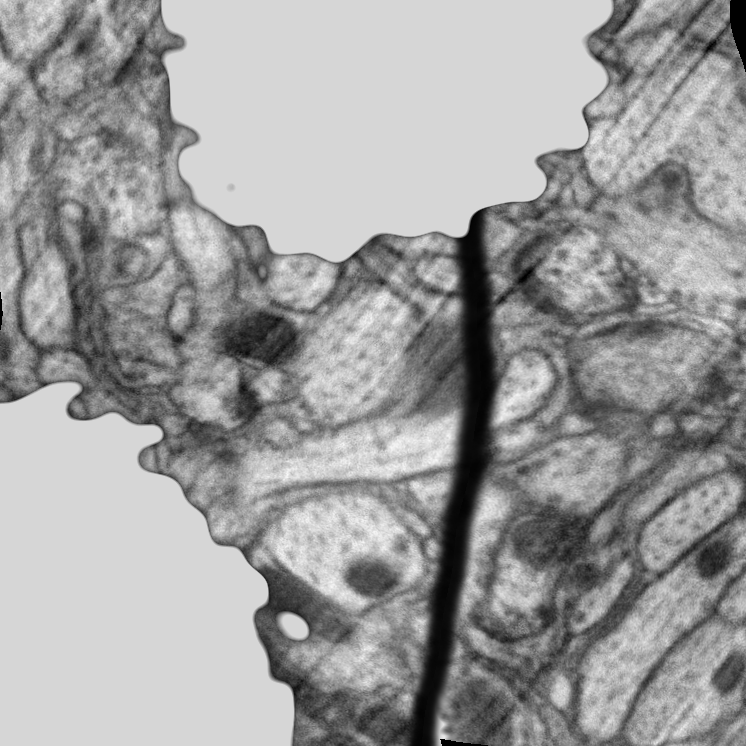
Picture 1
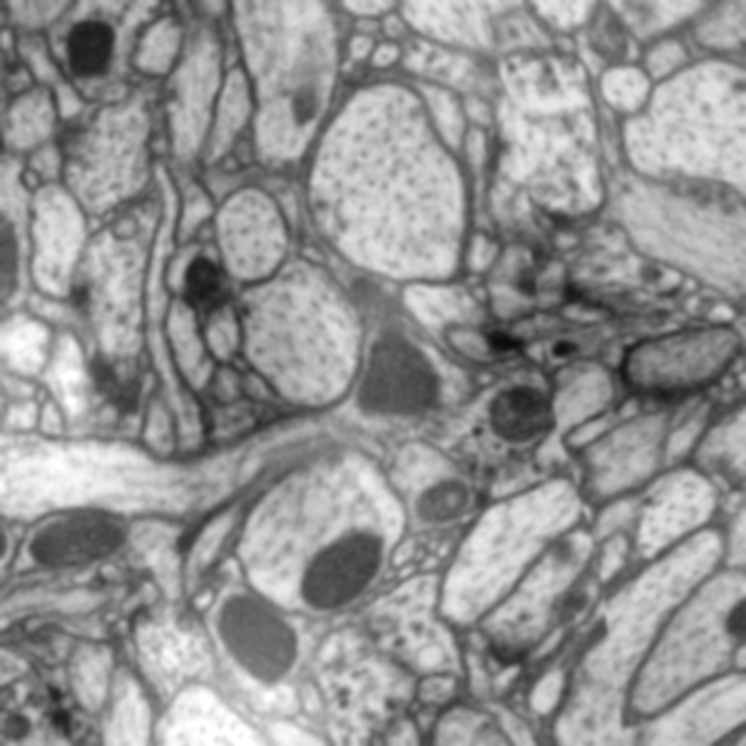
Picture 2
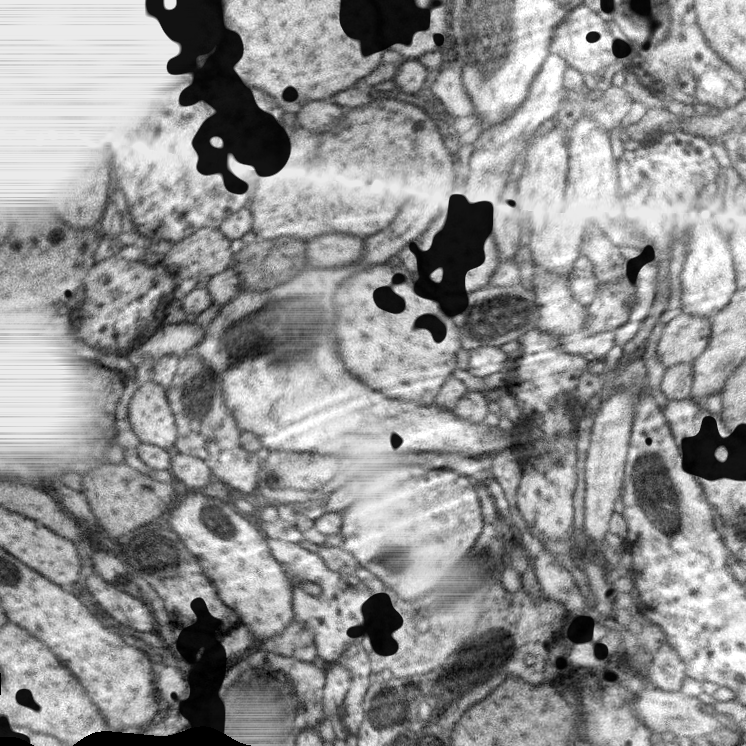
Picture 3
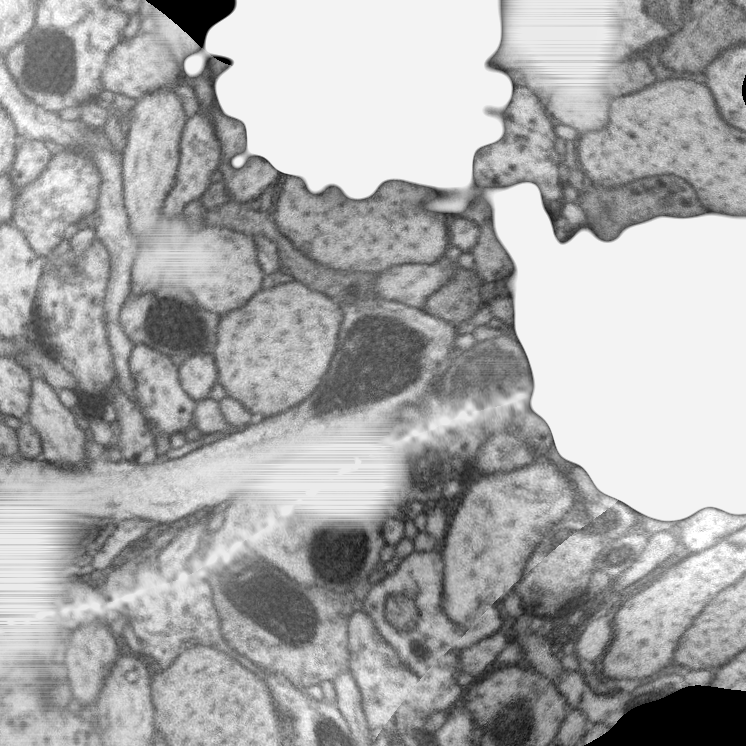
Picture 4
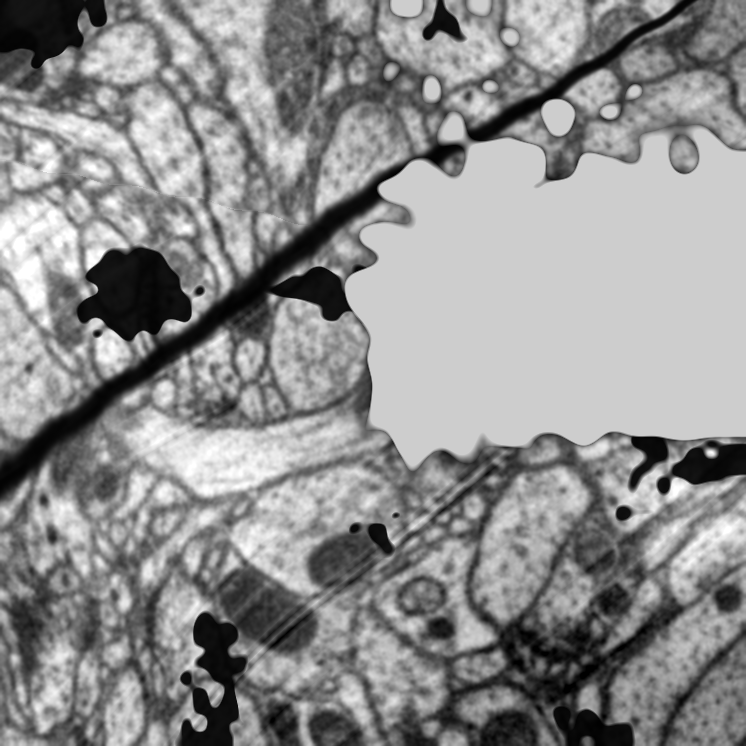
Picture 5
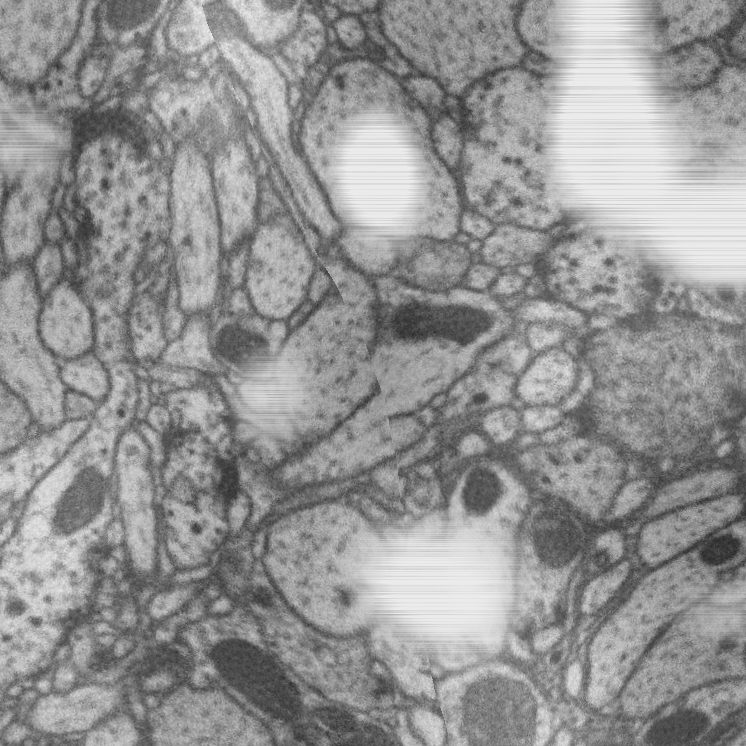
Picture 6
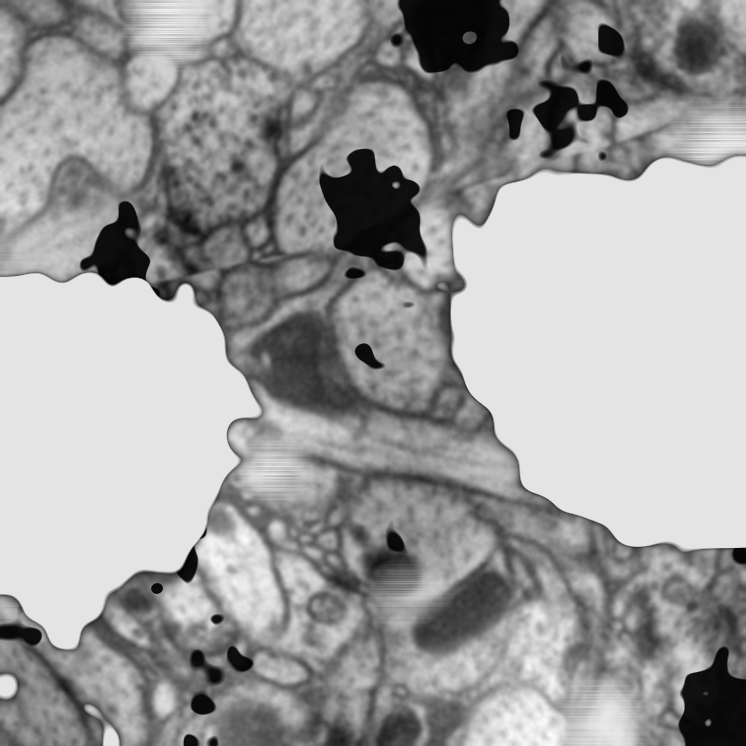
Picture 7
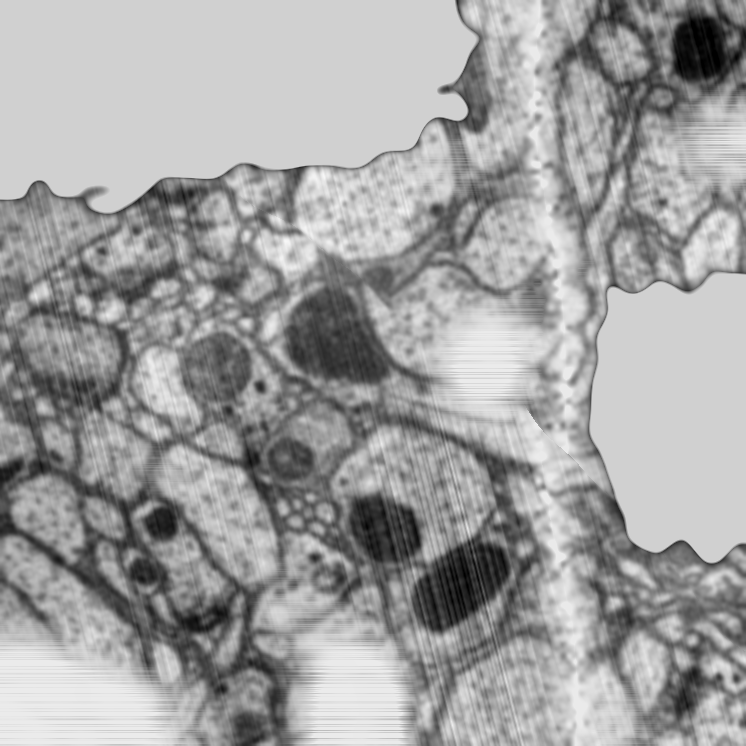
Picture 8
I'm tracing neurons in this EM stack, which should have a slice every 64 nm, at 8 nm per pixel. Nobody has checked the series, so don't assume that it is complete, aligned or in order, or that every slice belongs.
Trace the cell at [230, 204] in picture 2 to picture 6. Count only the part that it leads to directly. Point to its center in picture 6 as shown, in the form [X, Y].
[280, 276]

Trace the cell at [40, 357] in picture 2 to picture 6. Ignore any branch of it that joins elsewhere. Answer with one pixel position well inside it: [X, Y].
[84, 375]

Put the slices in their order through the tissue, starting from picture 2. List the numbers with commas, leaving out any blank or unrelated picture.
2, 8, 4, 5, 7, 1, 3, 6

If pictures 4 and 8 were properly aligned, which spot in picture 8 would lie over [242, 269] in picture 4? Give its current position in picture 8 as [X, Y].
[481, 244]

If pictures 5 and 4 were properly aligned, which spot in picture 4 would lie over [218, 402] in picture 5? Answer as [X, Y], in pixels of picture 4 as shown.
[180, 434]

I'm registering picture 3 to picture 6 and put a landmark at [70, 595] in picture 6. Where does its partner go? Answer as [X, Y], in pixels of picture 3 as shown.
[662, 596]

